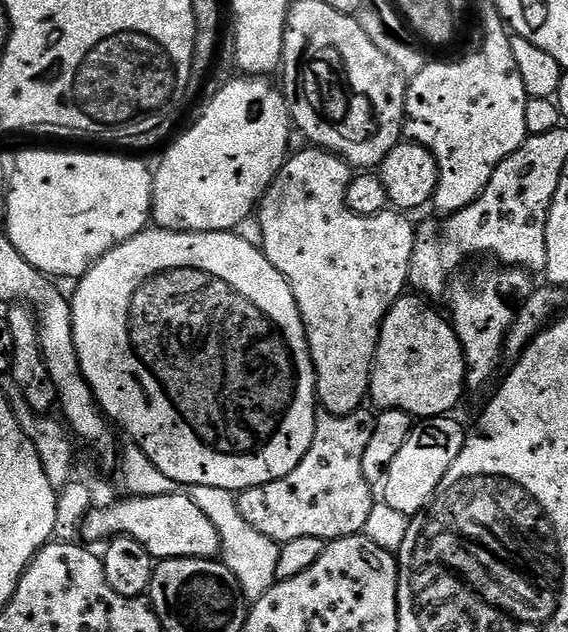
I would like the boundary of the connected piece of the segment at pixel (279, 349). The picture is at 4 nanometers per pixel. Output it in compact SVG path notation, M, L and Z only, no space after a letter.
M151 226L137 233L133 238L129 238L123 244L118 244L113 250L106 252L103 257L92 264L91 269L82 276L78 283L74 285L74 288L75 296L72 295L70 297L70 302L75 349L77 350L77 358L81 362L81 370L93 390L95 400L99 403L99 407L102 408L103 415L107 417L108 421L114 422L116 425L119 423L135 439L132 440L134 447L141 449L149 458L149 462L153 467L161 470L161 474L165 474L165 478L173 478L173 482L177 482L180 486L185 484L192 484L193 486L217 486L221 490L229 490L230 492L238 494L244 492L246 488L261 486L265 482L273 482L274 480L285 478L285 474L292 472L297 466L297 462L301 462L301 458L305 458L305 450L309 450L309 446L313 442L313 430L315 429L317 419L315 364L311 360L311 351L307 345L307 331L303 325L303 319L299 313L297 302L293 298L293 290L289 286L287 279L269 262L269 258L263 253L262 248L249 246L249 242L245 242L245 238L235 235L234 231L171 232L167 228Z

